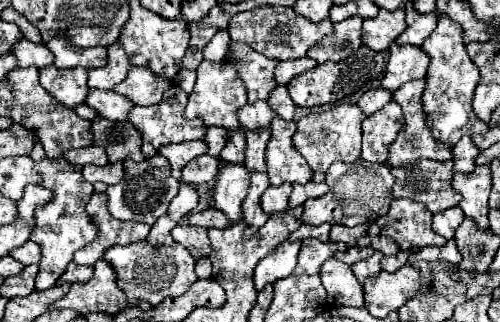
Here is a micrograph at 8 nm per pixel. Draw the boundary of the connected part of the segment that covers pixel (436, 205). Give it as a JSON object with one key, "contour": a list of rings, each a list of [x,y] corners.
{"contour":[[[418,160],[408,168],[390,168],[394,176],[394,198],[422,202],[432,214],[452,208],[460,196],[452,190],[452,160]]]}

